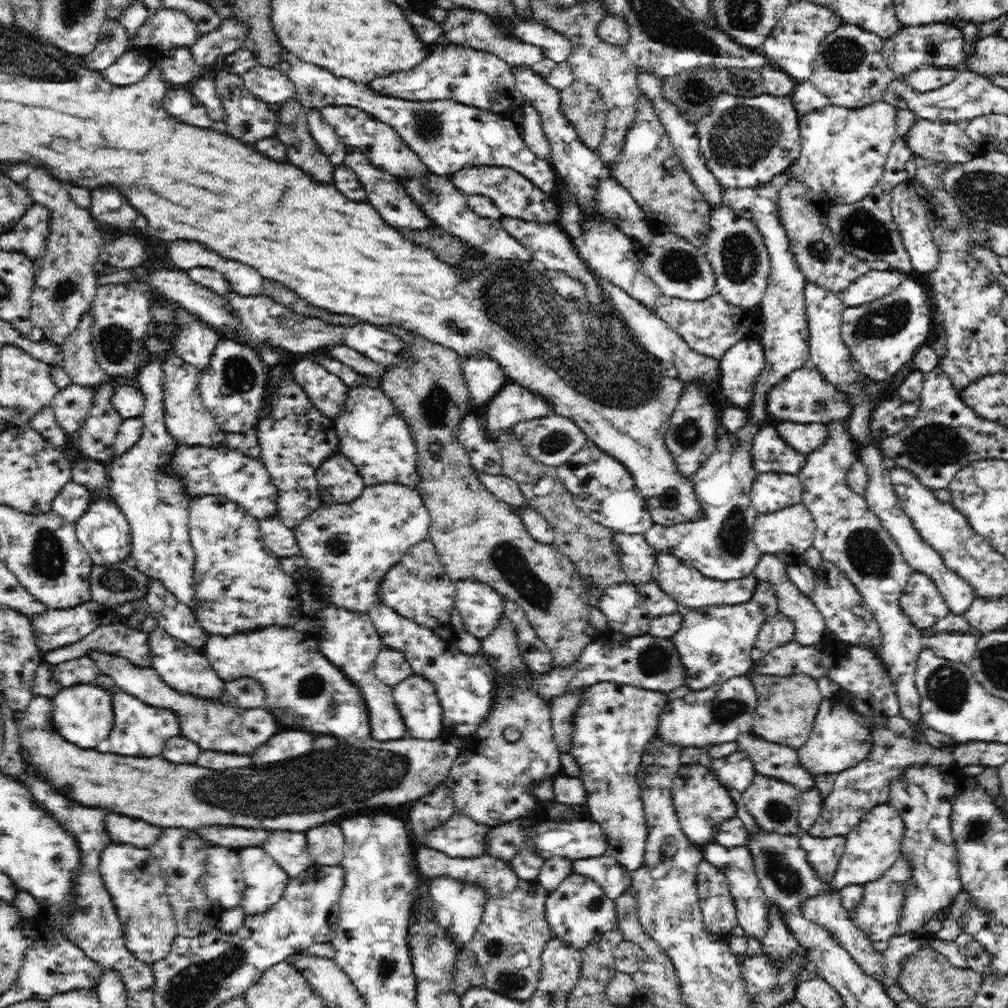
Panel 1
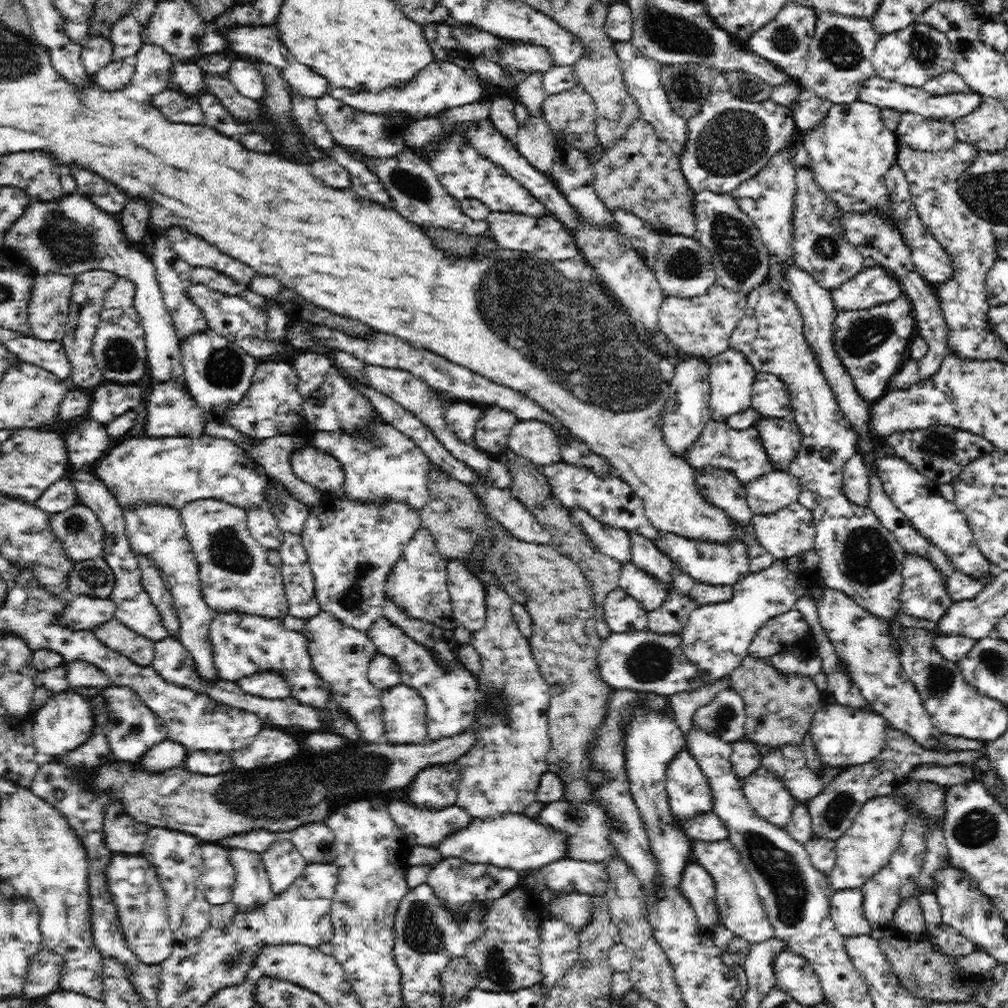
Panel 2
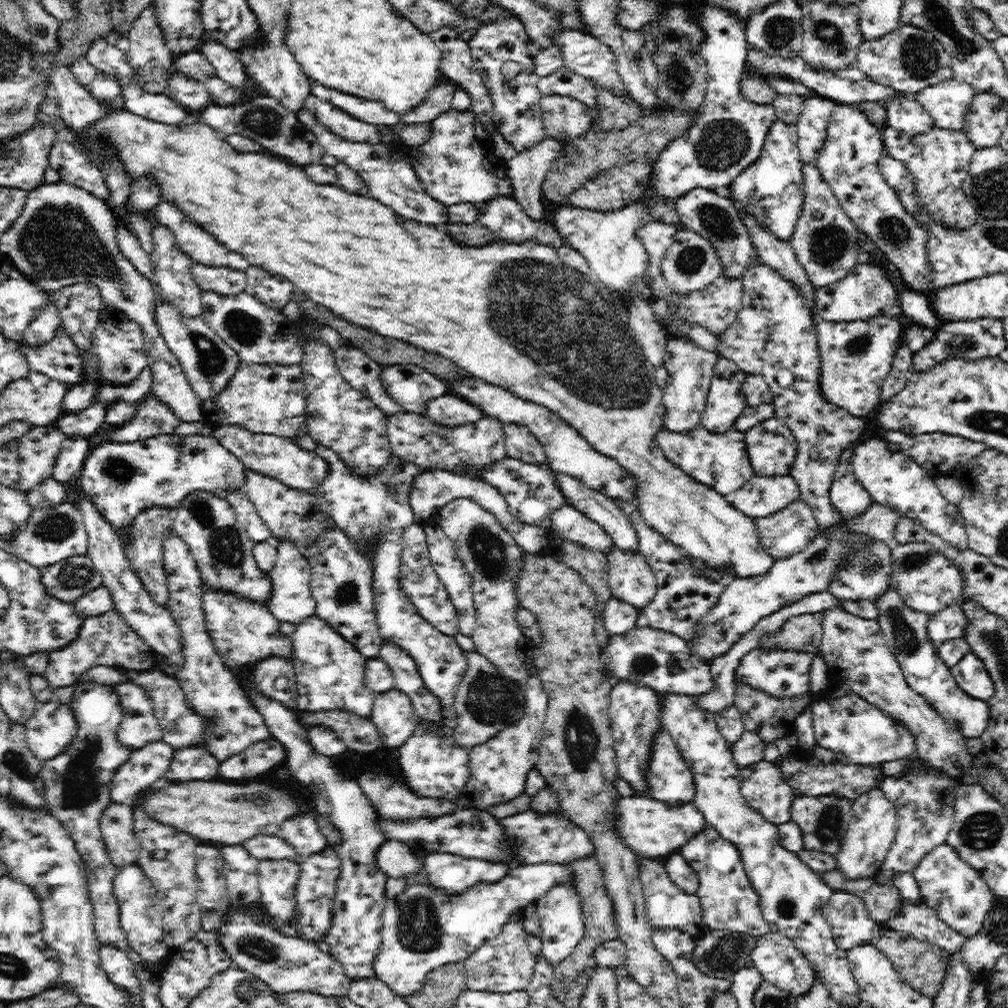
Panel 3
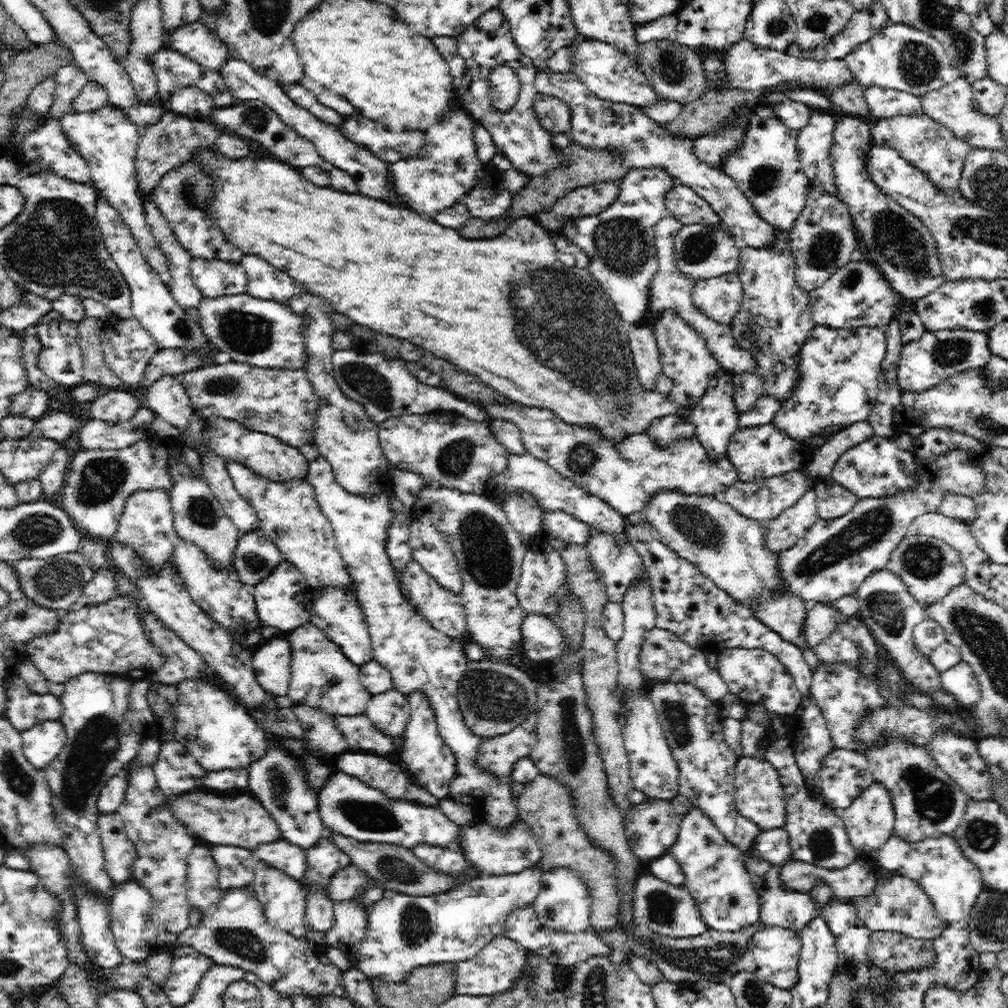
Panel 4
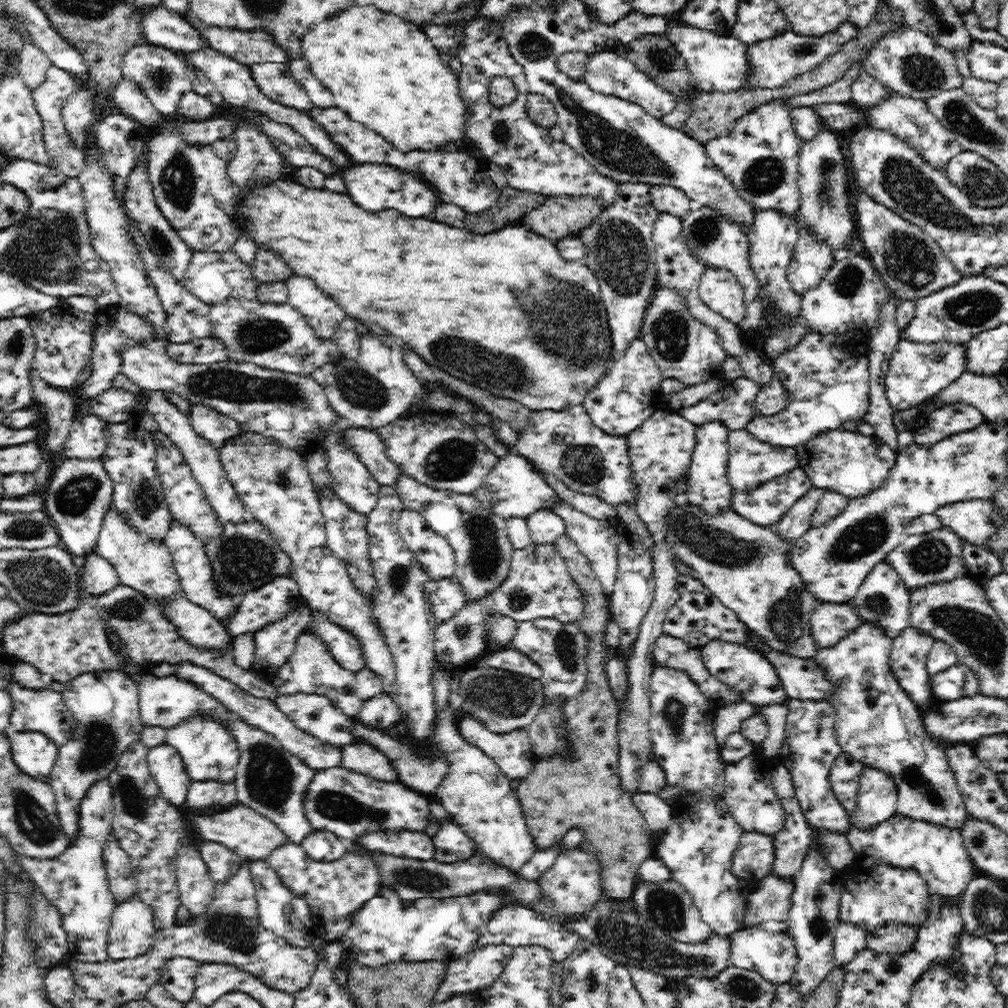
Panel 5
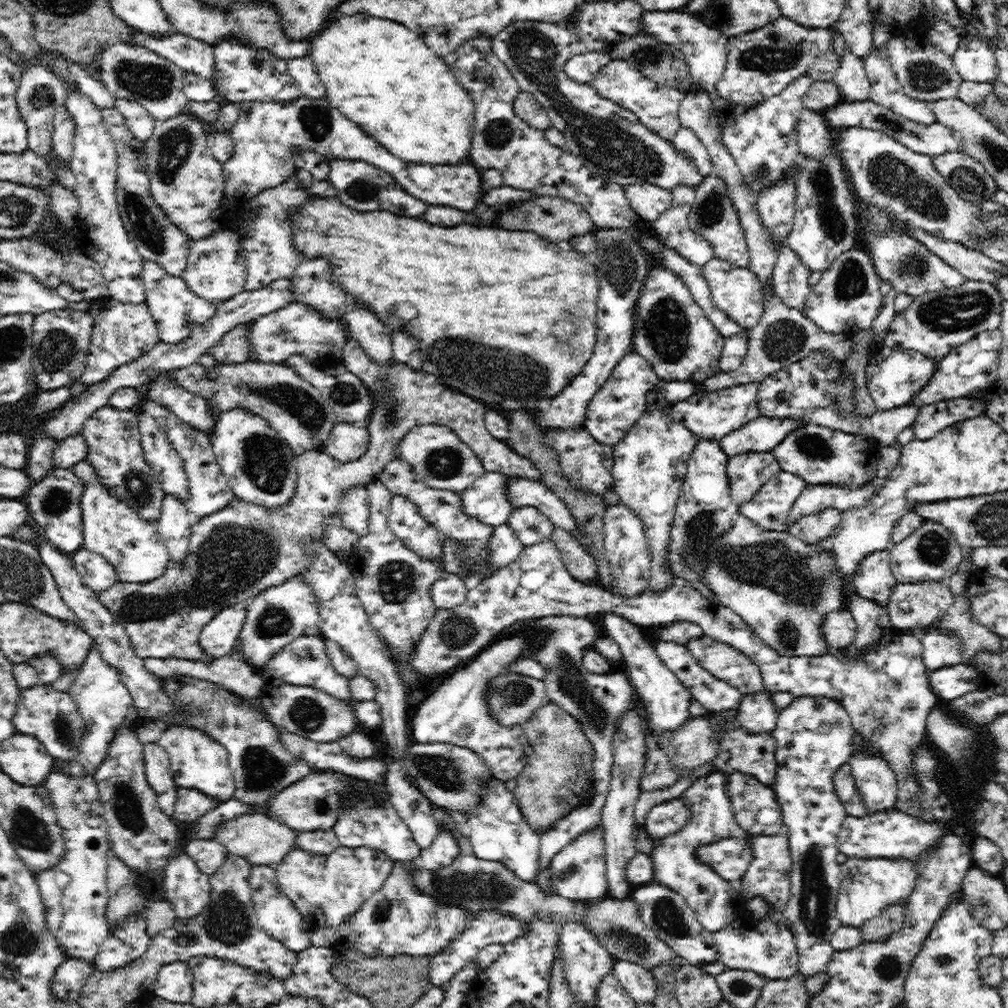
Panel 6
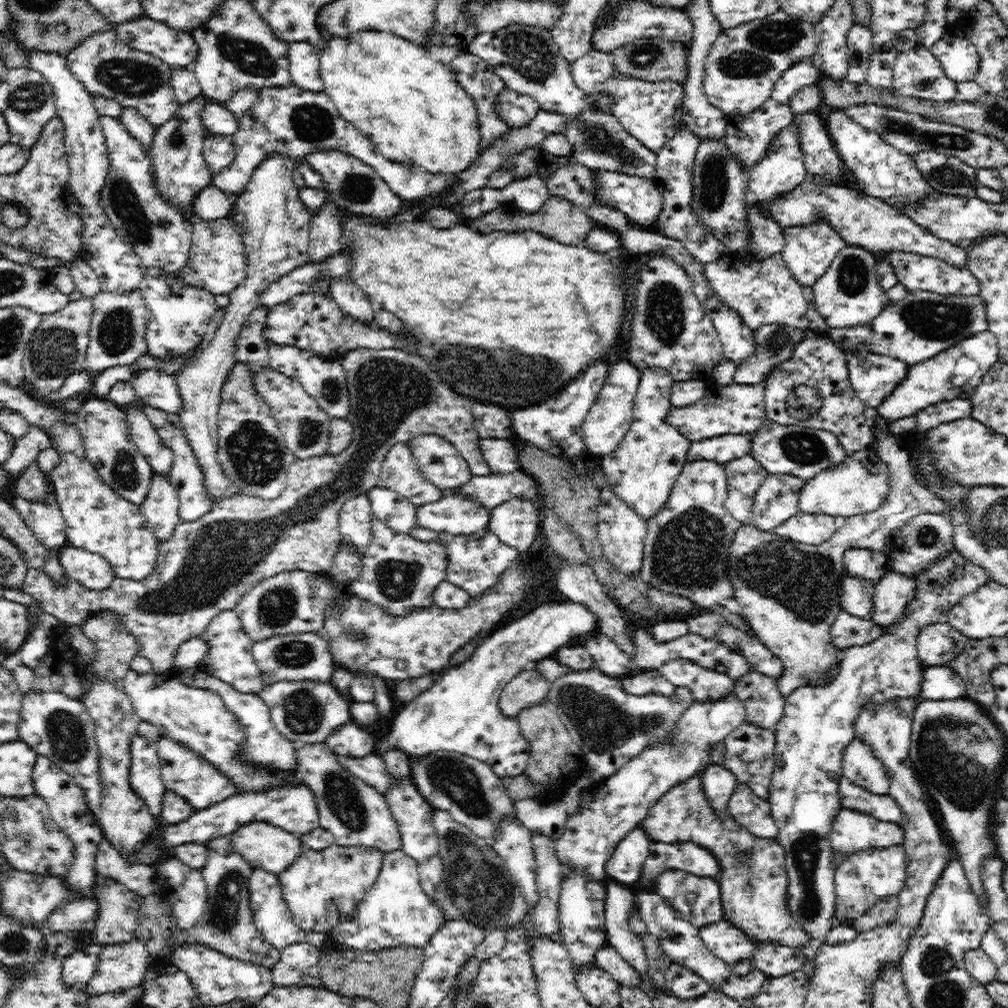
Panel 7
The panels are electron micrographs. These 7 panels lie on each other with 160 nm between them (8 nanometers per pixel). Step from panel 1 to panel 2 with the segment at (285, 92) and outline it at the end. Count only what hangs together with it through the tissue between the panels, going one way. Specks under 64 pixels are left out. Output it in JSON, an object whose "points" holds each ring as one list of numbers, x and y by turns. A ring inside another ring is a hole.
{"points":[[236,59,226,75,242,96,254,101,264,98,267,85,264,84,263,76,251,59]]}

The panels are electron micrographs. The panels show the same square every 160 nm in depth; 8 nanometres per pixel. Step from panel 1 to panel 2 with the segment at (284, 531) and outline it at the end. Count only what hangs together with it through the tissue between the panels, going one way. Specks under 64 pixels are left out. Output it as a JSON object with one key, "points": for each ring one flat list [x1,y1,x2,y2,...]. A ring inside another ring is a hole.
{"points":[[256,507,247,512,247,525,251,535,267,550,276,549,283,539,276,517,272,510,264,507]]}

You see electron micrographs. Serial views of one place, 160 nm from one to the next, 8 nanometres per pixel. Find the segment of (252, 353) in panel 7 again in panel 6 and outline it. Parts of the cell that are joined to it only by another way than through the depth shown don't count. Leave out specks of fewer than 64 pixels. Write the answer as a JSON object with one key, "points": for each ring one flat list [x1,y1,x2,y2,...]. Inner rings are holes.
{"points":[[242,324,230,330,222,339,206,352,206,358,216,360,219,364,241,364,254,359,253,348,249,340,249,326]]}

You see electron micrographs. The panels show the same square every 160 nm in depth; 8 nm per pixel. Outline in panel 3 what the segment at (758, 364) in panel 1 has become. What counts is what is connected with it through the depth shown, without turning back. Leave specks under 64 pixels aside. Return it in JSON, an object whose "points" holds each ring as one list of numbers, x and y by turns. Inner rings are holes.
{"points":[[720,357,711,381,704,410,700,414,700,426,710,433,726,433,747,407,743,385,748,378,736,362]]}

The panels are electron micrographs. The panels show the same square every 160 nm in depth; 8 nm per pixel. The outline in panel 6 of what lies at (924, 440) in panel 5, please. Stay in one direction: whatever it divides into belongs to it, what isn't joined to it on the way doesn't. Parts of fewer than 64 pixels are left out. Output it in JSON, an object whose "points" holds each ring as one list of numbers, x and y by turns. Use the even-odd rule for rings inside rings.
{"points":[[972,397,942,400,920,407,911,424,917,440,930,440,949,426,985,414,984,403]]}

